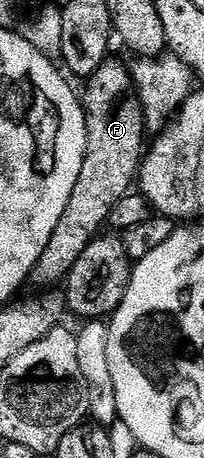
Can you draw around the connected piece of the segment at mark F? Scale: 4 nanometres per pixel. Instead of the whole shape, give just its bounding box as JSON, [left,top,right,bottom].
[28,59,148,291]

